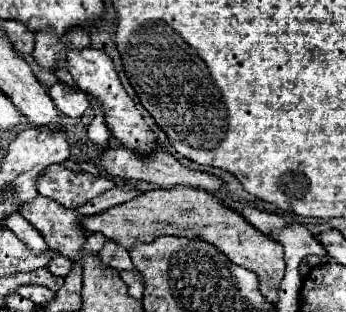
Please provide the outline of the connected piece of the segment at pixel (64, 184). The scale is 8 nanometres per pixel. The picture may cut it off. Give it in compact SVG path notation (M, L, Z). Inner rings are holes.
M60 164L48 166L36 180L36 190L42 196L52 198L54 202L70 210L84 206L92 198L100 196L104 190L110 190L112 186L114 182L104 176L94 176L88 172L72 172Z

